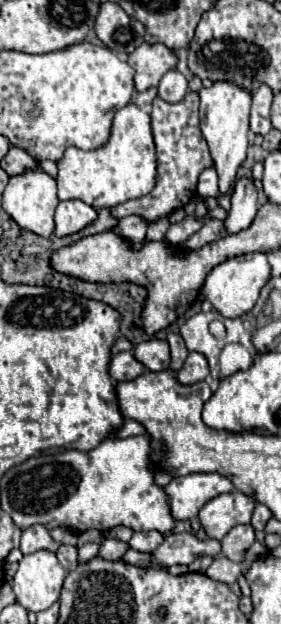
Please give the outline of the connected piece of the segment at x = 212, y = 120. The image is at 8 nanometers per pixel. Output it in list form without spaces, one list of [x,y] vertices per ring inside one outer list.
[[[214,82],[210,88],[200,90],[200,126],[202,134],[210,146],[214,168],[220,178],[220,194],[226,194],[236,180],[236,172],[246,160],[248,148],[248,114],[250,114],[252,94],[238,84]]]

